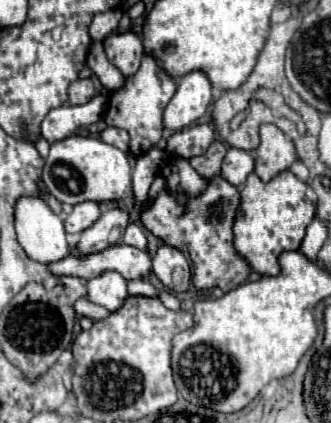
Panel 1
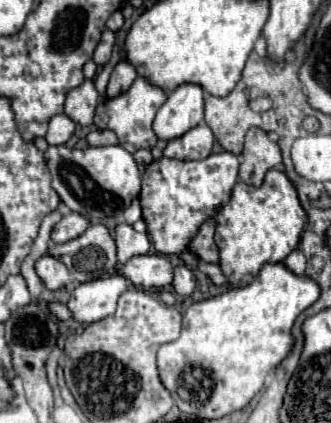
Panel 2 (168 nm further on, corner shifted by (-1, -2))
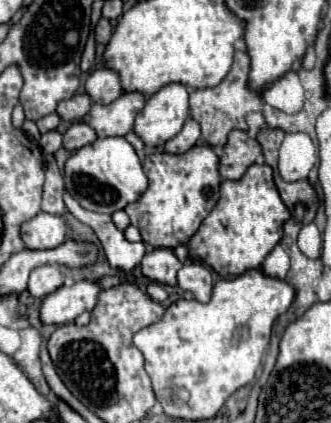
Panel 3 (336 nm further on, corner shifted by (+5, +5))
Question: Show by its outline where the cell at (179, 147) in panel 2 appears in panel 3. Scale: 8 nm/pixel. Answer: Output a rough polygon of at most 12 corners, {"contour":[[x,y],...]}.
{"contour":[[193,118],[165,144],[169,154],[185,154],[201,138],[201,126]]}

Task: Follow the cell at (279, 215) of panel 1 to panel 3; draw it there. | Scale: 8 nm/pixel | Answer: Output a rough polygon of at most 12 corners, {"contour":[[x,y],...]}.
{"contour":[[271,166],[223,180],[189,240],[223,278],[259,268],[291,214]]}

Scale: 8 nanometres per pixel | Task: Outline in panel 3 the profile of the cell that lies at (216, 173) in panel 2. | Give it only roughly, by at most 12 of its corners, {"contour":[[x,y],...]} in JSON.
{"contour":[[207,144],[145,158],[125,208],[153,248],[187,244],[219,202]]}

